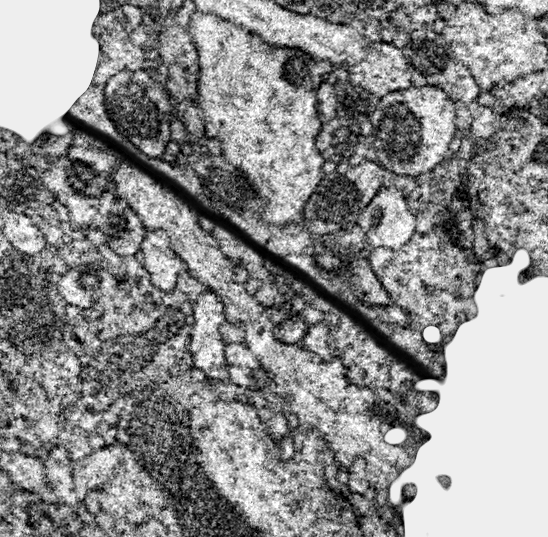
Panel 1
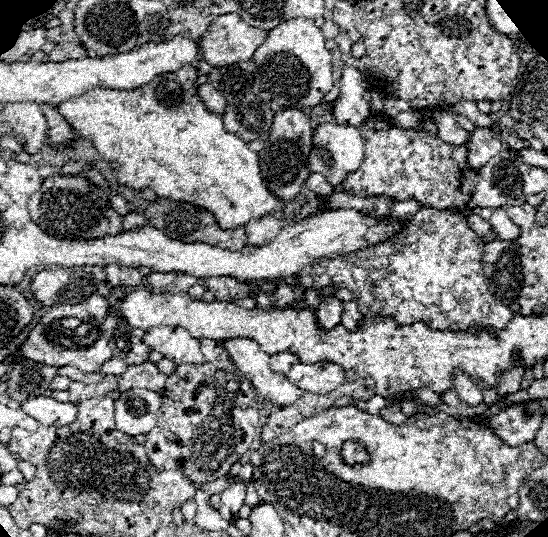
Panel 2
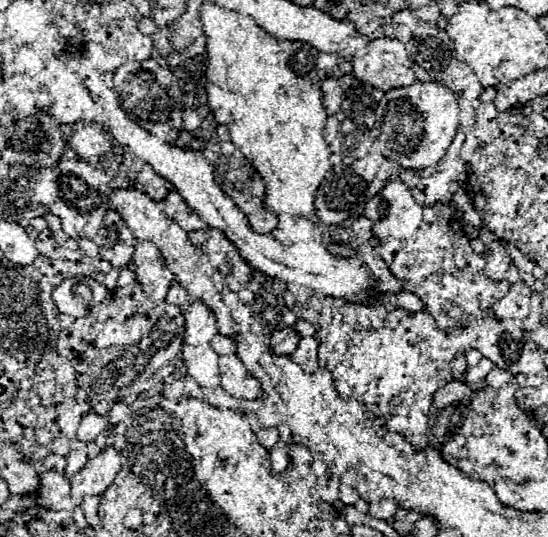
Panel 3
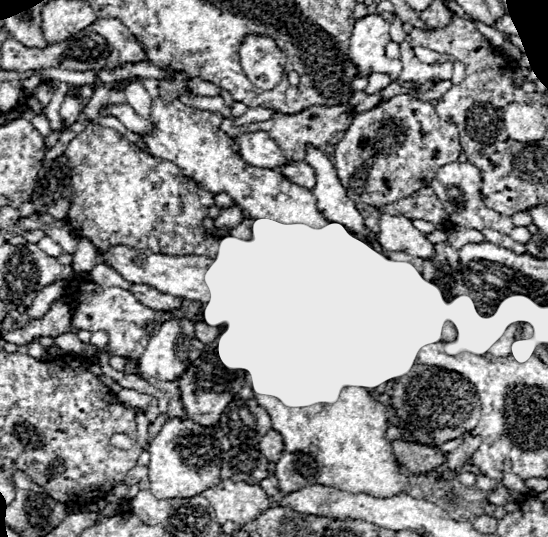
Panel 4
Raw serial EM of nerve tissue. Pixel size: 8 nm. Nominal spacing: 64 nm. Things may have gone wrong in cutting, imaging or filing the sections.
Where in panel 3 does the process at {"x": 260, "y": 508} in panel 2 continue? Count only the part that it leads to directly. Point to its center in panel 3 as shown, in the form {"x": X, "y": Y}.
{"x": 95, "y": 478}

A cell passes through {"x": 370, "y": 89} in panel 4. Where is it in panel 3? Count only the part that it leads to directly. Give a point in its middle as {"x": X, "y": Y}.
{"x": 92, "y": 425}

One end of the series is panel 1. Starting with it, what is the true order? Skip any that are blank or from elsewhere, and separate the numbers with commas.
1, 3, 2, 4

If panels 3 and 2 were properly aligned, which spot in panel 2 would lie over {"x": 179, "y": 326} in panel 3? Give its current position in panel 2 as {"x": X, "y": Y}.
{"x": 236, "y": 373}

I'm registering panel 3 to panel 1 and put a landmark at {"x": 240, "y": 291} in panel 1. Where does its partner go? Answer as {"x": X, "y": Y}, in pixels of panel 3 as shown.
{"x": 231, "y": 302}

